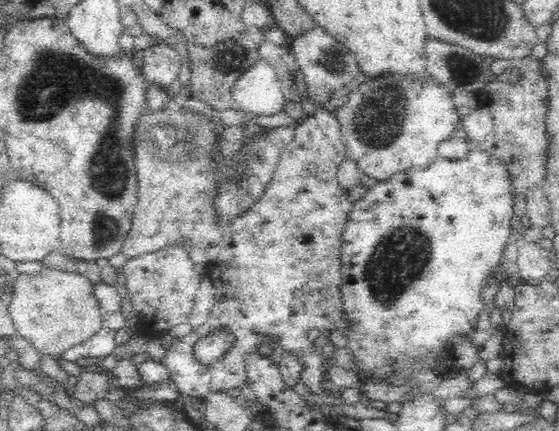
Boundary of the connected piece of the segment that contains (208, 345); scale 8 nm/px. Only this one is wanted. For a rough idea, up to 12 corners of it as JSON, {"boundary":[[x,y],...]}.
{"boundary":[[216,327],[195,344],[194,357],[211,367],[230,352],[236,336]]}

